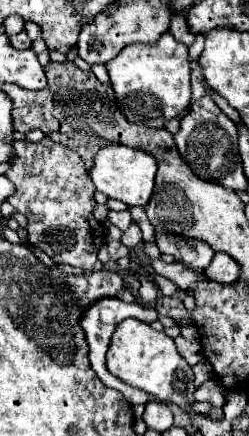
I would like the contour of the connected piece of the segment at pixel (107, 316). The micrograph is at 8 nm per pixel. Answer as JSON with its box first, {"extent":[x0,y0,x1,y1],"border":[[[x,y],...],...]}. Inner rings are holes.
{"extent":[80,298,158,406],"border":[[[100,298],[100,302],[94,302],[94,304],[92,304],[92,306],[84,312],[84,318],[80,318],[80,326],[82,326],[82,330],[84,330],[86,338],[88,338],[92,370],[98,374],[98,378],[100,378],[106,386],[110,386],[110,388],[114,388],[114,390],[122,392],[122,394],[124,394],[124,398],[126,398],[132,406],[136,406],[136,404],[146,404],[146,402],[148,402],[148,394],[146,394],[144,390],[138,390],[138,388],[134,388],[134,386],[128,386],[128,384],[120,382],[116,376],[112,376],[112,374],[106,370],[106,350],[108,350],[108,344],[110,344],[112,332],[114,332],[114,328],[118,326],[118,322],[126,320],[128,316],[138,318],[138,320],[148,322],[148,324],[150,324],[150,322],[154,322],[154,320],[158,318],[158,314],[156,314],[156,310],[154,310],[154,308],[144,308],[144,306],[136,304],[136,302],[134,302],[134,304],[126,304],[126,302],[118,300],[118,298]]]}

